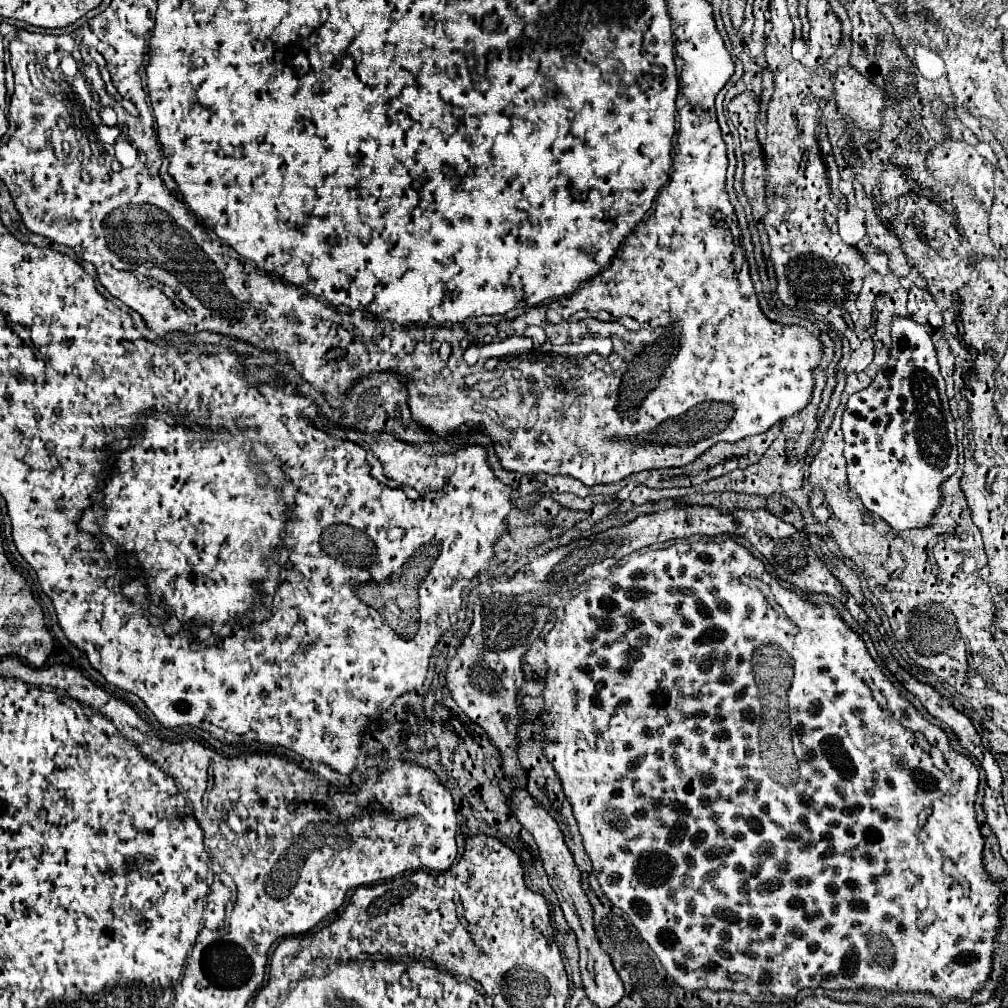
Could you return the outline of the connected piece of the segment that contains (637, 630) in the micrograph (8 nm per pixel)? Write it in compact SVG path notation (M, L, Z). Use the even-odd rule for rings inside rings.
M723 541L723 543L677 543L671 545L667 549L659 549L659 551L637 551L633 555L629 555L621 565L613 567L609 577L593 581L593 585L577 595L575 599L571 599L563 613L559 613L555 627L551 629L551 633L545 637L545 645L547 645L547 687L545 687L545 711L541 715L543 723L545 723L545 755L551 761L551 765L555 767L563 791L569 799L569 803L573 805L573 813L577 817L579 823L579 831L585 843L585 851L591 857L593 863L593 873L597 875L603 893L607 895L607 899L623 909L631 923L637 927L637 931L641 933L641 937L649 943L649 947L655 951L655 955L659 957L661 965L665 967L665 971L677 981L677 985L681 985L683 989L695 991L695 989L731 989L731 991L745 991L751 997L757 997L761 993L773 993L779 999L789 999L795 997L797 991L805 989L805 987L825 987L825 989L843 989L843 987L893 987L893 989L903 989L903 991L929 991L935 997L939 997L943 1003L947 1003L953 997L959 999L969 999L975 991L979 991L983 987L983 983L987 981L989 973L991 973L991 953L993 953L993 937L997 933L997 925L999 925L999 895L1001 889L985 875L983 865L981 865L981 857L983 857L983 837L979 833L979 823L975 817L975 793L977 793L977 785L979 785L979 773L975 769L975 765L955 753L949 743L947 743L947 735L943 733L943 729L939 729L937 725L925 721L909 701L905 701L899 691L891 685L891 681L883 675L881 667L871 659L863 639L851 631L843 619L839 617L839 613L831 607L815 607L807 601L803 601L797 593L785 589L777 579L773 579L763 563L759 559L755 559L745 547L737 545L735 541ZM787 661L791 661L791 669L793 669L793 679L789 683L789 675L787 675ZM923 911L929 911L933 917L929 923L919 923L919 917Z

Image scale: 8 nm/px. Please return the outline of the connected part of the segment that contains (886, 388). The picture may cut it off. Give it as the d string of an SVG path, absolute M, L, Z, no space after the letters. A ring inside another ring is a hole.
M897 317L891 323L893 347L889 361L881 367L875 381L849 397L843 413L845 435L845 461L849 487L857 491L863 505L885 519L893 529L913 529L929 525L939 499L941 483L957 469L957 439L955 421L949 411L945 381L939 373L935 347L929 337L929 329L917 325L909 317Z

